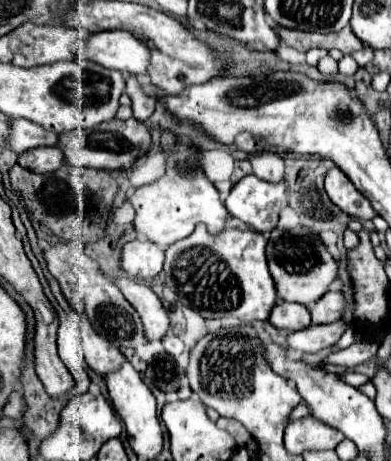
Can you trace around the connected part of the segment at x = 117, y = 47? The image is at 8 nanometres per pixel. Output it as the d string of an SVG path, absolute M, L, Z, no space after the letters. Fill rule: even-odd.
M108 30L92 34L82 48L86 56L100 66L120 70L124 74L148 74L152 50L130 32Z

